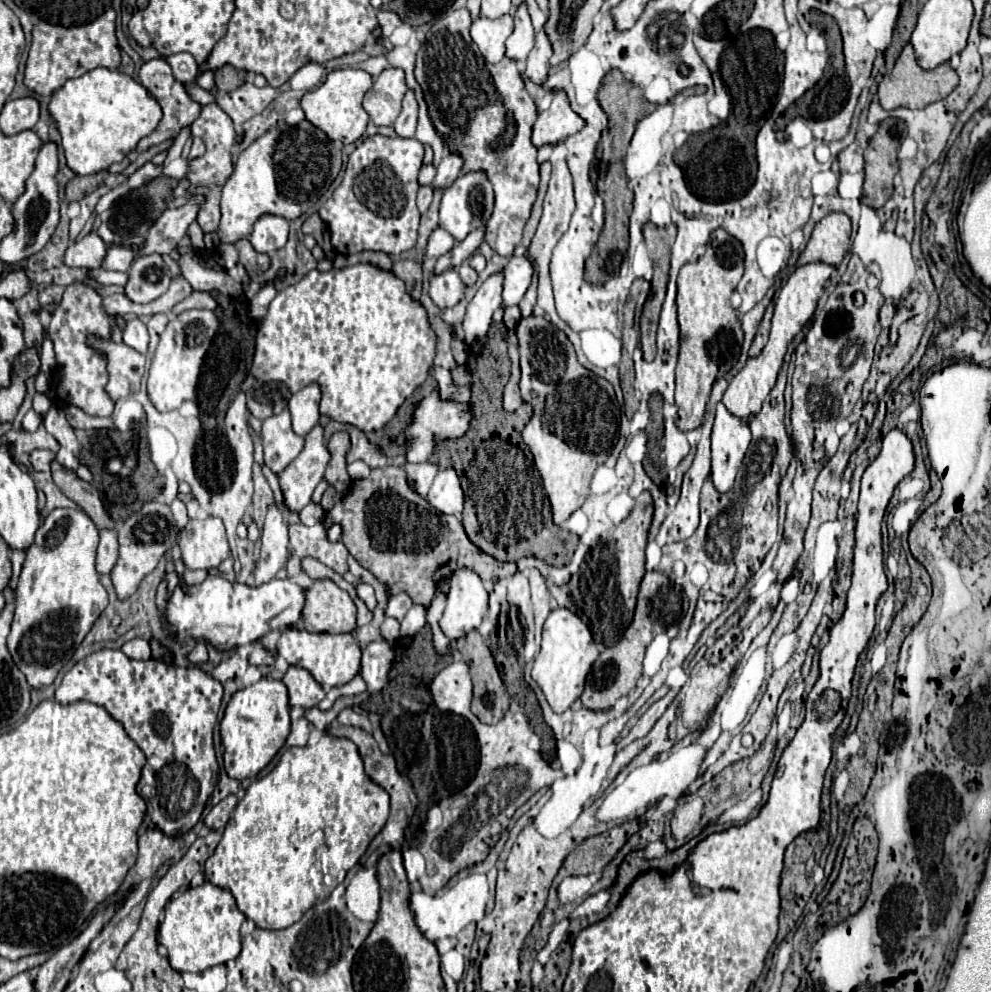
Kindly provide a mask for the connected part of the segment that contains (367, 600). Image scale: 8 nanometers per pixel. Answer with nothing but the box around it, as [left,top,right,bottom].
[356,583,376,609]

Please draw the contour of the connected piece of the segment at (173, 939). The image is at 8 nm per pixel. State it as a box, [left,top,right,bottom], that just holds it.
[158,881,246,973]

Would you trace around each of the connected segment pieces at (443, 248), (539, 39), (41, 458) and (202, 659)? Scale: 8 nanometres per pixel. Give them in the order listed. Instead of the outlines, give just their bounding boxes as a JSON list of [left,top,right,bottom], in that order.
[[426,227,454,257],[524,31,552,85],[30,451,56,471],[190,643,208,665]]

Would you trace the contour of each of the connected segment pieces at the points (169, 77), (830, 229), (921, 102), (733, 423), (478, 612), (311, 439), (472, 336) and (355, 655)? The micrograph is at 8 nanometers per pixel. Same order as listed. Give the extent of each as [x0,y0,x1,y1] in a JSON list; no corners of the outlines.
[[136,59,202,153],[798,213,852,265],[878,43,958,111],[710,401,750,493],[438,569,488,639],[278,425,330,511],[462,271,504,345],[276,629,360,691]]

